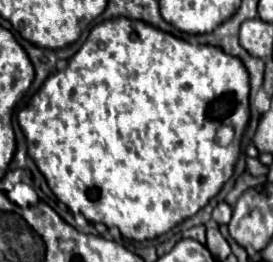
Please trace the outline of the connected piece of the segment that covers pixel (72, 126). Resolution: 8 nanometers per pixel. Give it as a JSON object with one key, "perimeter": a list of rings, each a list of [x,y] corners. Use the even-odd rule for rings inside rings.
{"perimeter":[[[116,17],[98,23],[86,43],[80,47],[80,51],[68,61],[64,71],[58,71],[50,75],[40,91],[30,99],[30,103],[18,113],[18,123],[20,129],[26,135],[28,143],[28,155],[34,159],[38,165],[40,173],[44,175],[48,187],[52,193],[62,201],[72,213],[82,213],[90,223],[104,223],[106,227],[118,227],[120,233],[126,239],[134,241],[146,241],[164,235],[170,231],[174,225],[182,223],[184,219],[196,215],[220,189],[222,185],[232,177],[234,163],[240,153],[240,137],[248,125],[250,119],[250,109],[248,109],[248,71],[244,69],[242,61],[236,57],[228,57],[222,49],[208,47],[208,45],[190,45],[170,33],[164,33],[144,21],[132,21],[126,17]],[[226,123],[234,129],[234,141],[228,147],[220,147],[216,143],[216,129]]]}

